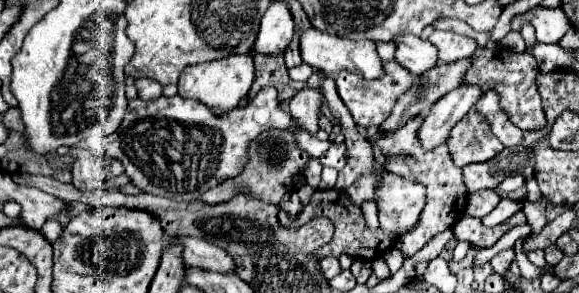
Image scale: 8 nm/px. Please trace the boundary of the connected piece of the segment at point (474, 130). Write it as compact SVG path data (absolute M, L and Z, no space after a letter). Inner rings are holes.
M475 106L451 130L447 148L453 164L463 168L473 162L487 162L497 156L505 146L493 136L485 116L477 116Z

